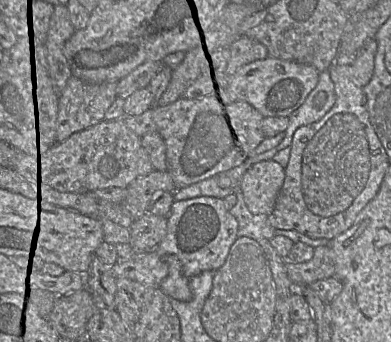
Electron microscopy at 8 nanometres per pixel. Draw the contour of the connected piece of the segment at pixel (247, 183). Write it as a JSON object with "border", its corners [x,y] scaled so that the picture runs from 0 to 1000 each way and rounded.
{"border":[[[698,465],[645,482],[619,515],[614,547],[634,614],[688,629],[729,523],[729,491]]]}

